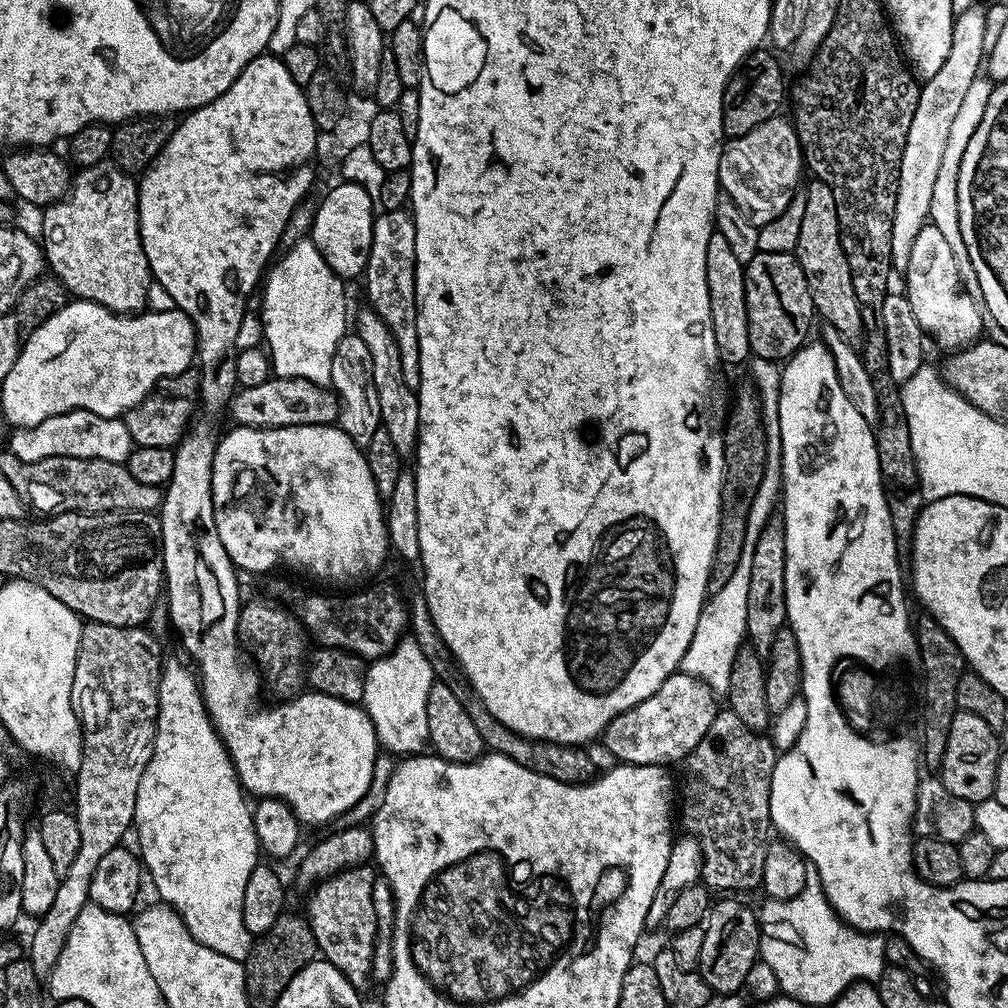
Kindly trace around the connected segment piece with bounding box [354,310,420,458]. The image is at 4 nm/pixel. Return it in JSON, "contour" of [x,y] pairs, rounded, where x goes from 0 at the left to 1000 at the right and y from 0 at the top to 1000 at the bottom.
{"contour":[[[361,308],[357,314],[352,314],[352,328],[363,339],[370,360],[370,381],[374,388],[375,402],[378,407],[378,422],[391,438],[391,446],[399,454],[405,454],[413,447],[413,439],[417,434],[417,412],[415,403],[417,394],[407,383],[403,383],[403,374],[399,371],[399,351],[395,351],[395,339],[387,331],[383,319],[375,315],[368,308]]]}

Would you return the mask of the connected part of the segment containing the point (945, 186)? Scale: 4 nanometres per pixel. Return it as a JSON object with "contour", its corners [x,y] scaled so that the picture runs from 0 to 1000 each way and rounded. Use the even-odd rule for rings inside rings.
{"contour":[[[969,77],[962,81],[962,89],[958,89],[958,97],[954,97],[954,106],[942,124],[942,137],[938,137],[938,153],[935,153],[935,165],[931,165],[931,177],[927,177],[927,194],[923,196],[922,219],[931,224],[932,230],[938,235],[942,248],[946,248],[946,256],[952,259],[954,228],[950,220],[950,169],[954,165],[954,153],[958,153],[958,145],[962,137],[966,137],[966,129],[970,129],[970,121],[974,121],[974,113],[978,113],[978,101],[982,101],[982,93],[986,86],[985,80],[980,77]]]}

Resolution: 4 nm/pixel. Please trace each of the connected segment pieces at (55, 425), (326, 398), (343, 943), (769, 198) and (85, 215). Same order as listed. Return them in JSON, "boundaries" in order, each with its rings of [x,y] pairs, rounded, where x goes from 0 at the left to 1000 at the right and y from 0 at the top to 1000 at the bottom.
{"boundaries":[[[[84,405],[51,413],[46,415],[46,419],[17,428],[15,432],[11,434],[13,437],[10,447],[23,456],[41,456],[47,452],[72,452],[122,460],[133,443],[129,427],[125,427],[122,416],[101,415],[97,411],[86,409]]],[[[271,372],[260,383],[238,385],[230,395],[228,410],[235,422],[244,425],[279,425],[280,423],[315,423],[316,421],[333,421],[336,415],[337,396],[328,384],[313,381],[304,375],[288,375]]],[[[365,859],[333,865],[311,880],[313,882],[306,893],[306,905],[304,904],[304,912],[313,932],[316,947],[326,952],[355,982],[361,982],[370,971],[369,952],[372,950],[375,923],[371,899],[371,877],[374,872],[374,866]]],[[[771,113],[756,125],[748,125],[744,133],[725,136],[714,153],[712,173],[717,193],[723,194],[751,224],[772,216],[780,208],[795,186],[794,170],[800,167],[787,120],[776,116]]],[[[110,161],[78,168],[77,174],[63,198],[43,207],[42,245],[47,265],[72,295],[120,312],[142,310],[153,279],[139,235],[136,180]]]]}

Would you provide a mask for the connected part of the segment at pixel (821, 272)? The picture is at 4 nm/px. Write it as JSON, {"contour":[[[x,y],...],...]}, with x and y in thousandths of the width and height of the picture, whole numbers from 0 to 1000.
{"contour":[[[809,177],[803,178],[802,188],[801,183],[797,188],[797,194],[800,196],[800,208],[796,212],[796,228],[792,228],[792,240],[790,241],[789,248],[789,256],[791,260],[796,264],[796,268],[800,272],[800,280],[804,284],[804,292],[806,293],[806,304],[807,307],[812,311],[813,316],[814,313],[814,318],[817,321],[822,321],[823,323],[827,323],[827,327],[831,327],[831,331],[835,331],[835,335],[839,335],[842,341],[849,343],[854,340],[857,324],[855,323],[855,312],[853,311],[853,305],[851,304],[851,300],[847,296],[847,280],[843,276],[843,260],[839,260],[839,252],[835,248],[835,240],[833,239],[833,225],[831,224],[831,204],[827,200],[827,188],[823,188],[823,185],[819,185],[819,181],[815,181],[814,179],[811,179]]]}

